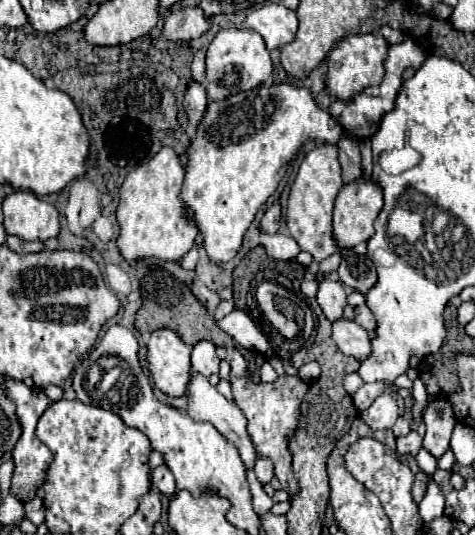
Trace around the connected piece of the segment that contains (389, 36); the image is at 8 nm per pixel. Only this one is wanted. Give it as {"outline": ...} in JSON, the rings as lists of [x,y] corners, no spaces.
{"outline":[[[381,27],[381,31],[379,31],[379,35],[383,35],[391,45],[395,45],[395,43],[401,43],[401,41],[405,41],[405,33],[401,31],[401,29],[391,29],[391,27]]]}

